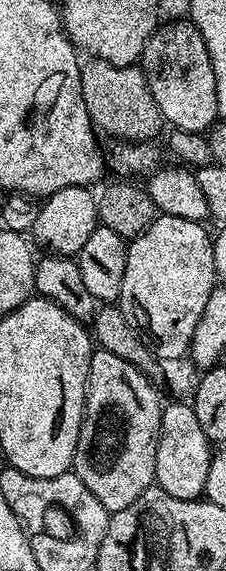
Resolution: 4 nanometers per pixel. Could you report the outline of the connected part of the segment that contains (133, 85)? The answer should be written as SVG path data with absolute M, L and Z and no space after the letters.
M97 59L87 62L82 65L82 94L95 126L103 134L106 132L114 137L110 139L153 142L154 136L164 129L164 122L160 107L156 107L156 99L152 99L152 91L146 86L146 76L141 68L137 64L116 67Z

